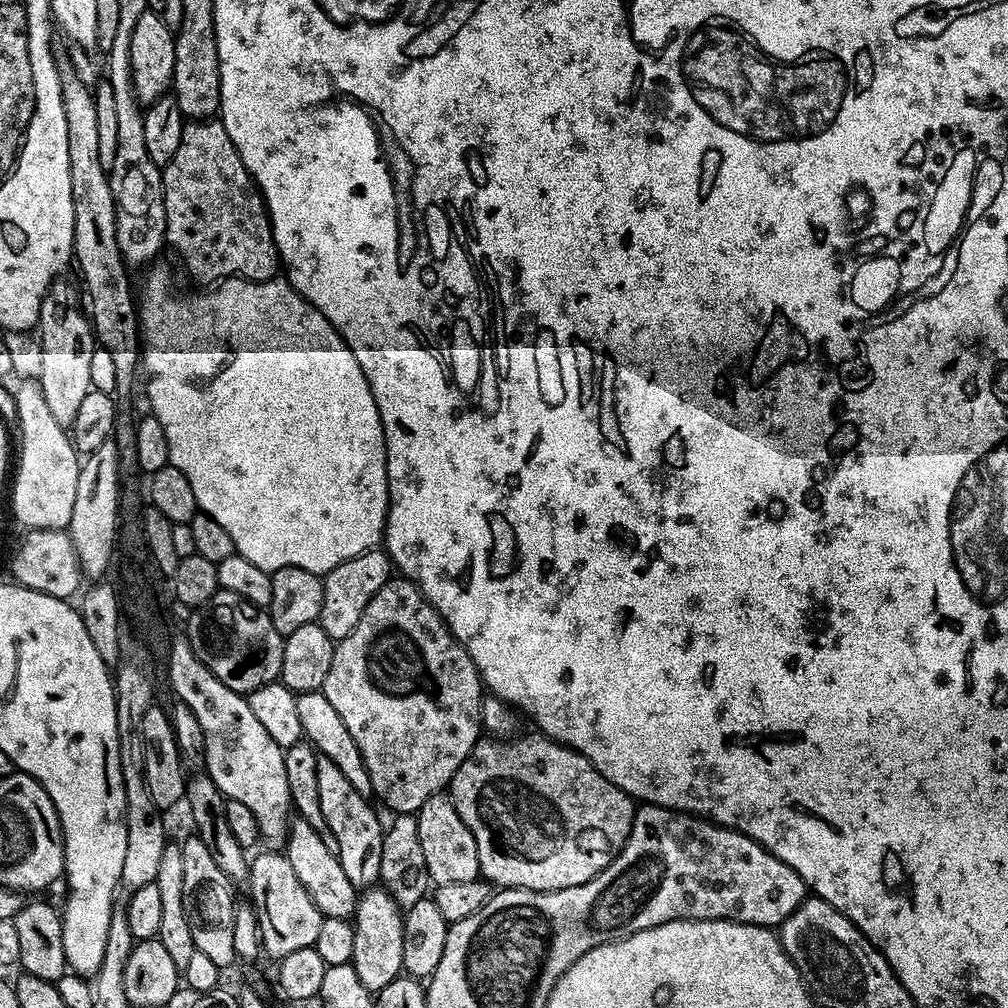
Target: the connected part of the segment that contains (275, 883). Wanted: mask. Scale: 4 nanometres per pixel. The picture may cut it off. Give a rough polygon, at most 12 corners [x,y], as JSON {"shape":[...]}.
{"shape":[[280,850],[246,886],[265,953],[313,947],[324,917]]}

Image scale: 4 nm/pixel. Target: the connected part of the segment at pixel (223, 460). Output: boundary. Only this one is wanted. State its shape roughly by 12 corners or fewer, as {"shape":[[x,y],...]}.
{"shape":[[287,279],[139,289],[173,464],[235,555],[383,541],[382,418]]}

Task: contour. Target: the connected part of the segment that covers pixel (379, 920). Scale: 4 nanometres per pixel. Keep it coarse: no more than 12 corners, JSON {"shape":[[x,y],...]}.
{"shape":[[383,886],[359,893],[354,954],[362,986],[404,972],[404,912]]}

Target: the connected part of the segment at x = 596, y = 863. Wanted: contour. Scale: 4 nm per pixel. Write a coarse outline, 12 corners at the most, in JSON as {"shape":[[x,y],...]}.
{"shape":[[543,734],[481,738],[450,795],[493,886],[590,882],[637,805]]}

